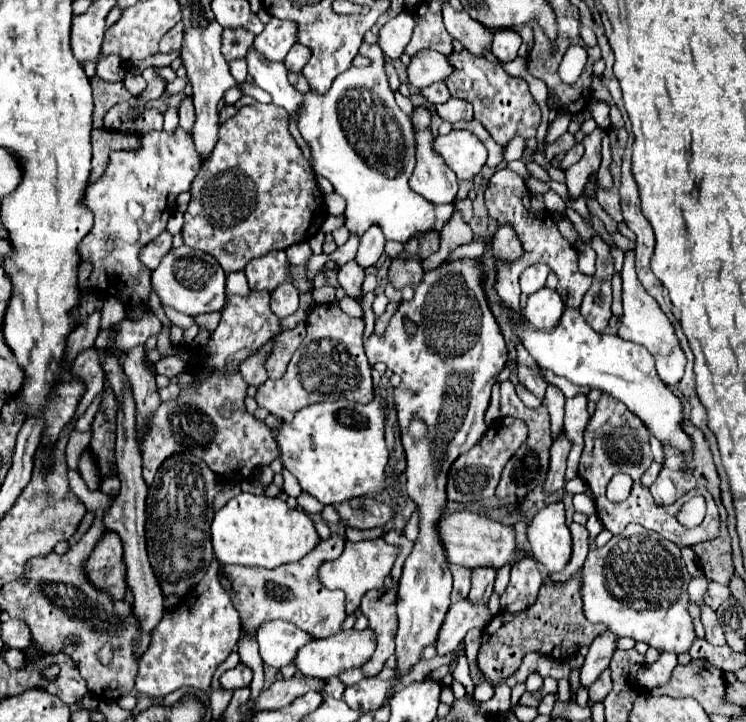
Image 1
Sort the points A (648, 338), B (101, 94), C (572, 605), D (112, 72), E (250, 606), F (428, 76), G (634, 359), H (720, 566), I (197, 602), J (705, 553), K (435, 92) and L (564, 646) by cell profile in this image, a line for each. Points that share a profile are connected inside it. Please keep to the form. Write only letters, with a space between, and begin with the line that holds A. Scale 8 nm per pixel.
A
B
C L
D
E
F
G
H J
I
K

